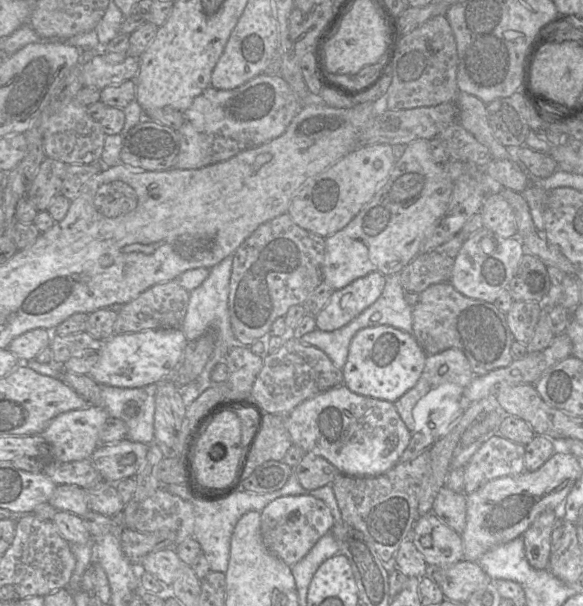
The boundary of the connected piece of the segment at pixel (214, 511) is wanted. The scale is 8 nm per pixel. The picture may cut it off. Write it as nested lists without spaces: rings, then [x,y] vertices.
[[[295,472],[291,474],[286,484],[279,490],[269,493],[258,493],[241,490],[226,498],[212,502],[193,498],[193,496],[188,492],[184,484],[169,484],[165,487],[160,487],[159,489],[166,489],[170,493],[177,495],[182,499],[190,501],[192,503],[195,512],[193,537],[201,545],[202,552],[205,554],[210,564],[211,571],[218,571],[223,573],[227,571],[230,558],[231,537],[239,519],[248,511],[261,512],[271,501],[279,497],[287,495],[310,495],[316,497],[318,499],[323,500],[327,504],[334,517],[335,523],[345,523],[342,520],[341,512],[338,507],[337,500],[332,488],[332,483],[327,484],[318,489],[308,490],[299,483]]]

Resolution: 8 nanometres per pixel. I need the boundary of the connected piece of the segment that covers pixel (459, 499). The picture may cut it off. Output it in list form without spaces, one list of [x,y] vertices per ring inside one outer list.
[[[443,486],[433,502],[431,513],[461,534],[466,526],[466,494]]]

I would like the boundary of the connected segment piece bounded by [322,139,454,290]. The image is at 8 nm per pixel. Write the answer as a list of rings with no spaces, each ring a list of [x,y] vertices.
[[[417,139],[406,145],[403,155],[398,159],[383,186],[381,186],[373,198],[365,204],[358,214],[341,230],[325,238],[325,254],[322,263],[323,282],[329,284],[334,290],[346,287],[354,280],[366,276],[372,272],[383,275],[399,274],[399,272],[419,253],[421,243],[431,234],[440,219],[445,214],[454,186],[454,180],[445,171],[441,163],[436,162],[430,152],[430,140]]]

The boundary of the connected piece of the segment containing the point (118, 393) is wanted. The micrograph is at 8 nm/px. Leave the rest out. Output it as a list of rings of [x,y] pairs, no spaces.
[[[101,384],[103,407],[111,418],[123,420],[128,428],[127,438],[144,444],[154,440],[154,413],[157,385],[123,388]]]

